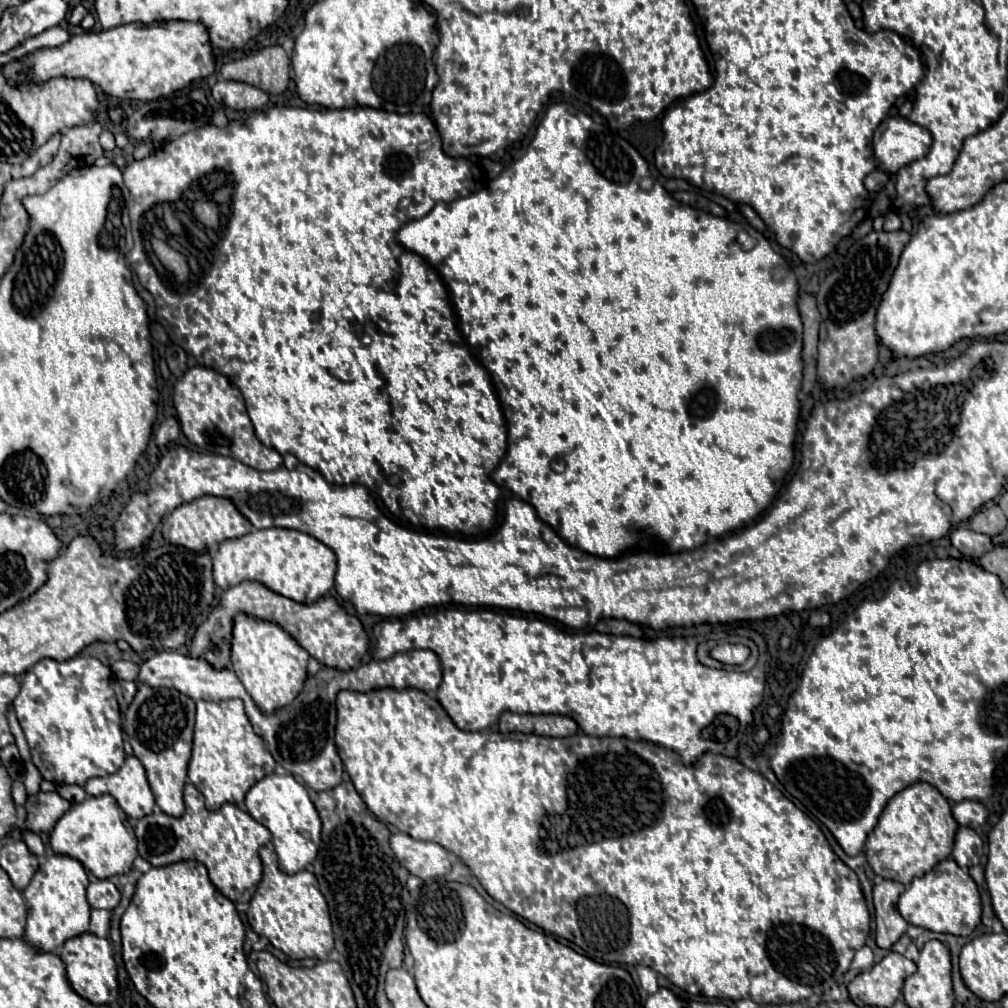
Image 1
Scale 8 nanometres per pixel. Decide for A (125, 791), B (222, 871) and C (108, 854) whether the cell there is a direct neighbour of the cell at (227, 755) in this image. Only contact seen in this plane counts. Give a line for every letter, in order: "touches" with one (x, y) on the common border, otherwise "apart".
A: apart
B: touches (204, 801)
C: apart

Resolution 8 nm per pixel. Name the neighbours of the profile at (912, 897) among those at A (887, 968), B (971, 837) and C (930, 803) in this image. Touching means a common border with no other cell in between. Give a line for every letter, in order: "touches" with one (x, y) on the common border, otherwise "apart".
A: apart
B: touches (958, 864)
C: touches (928, 871)

